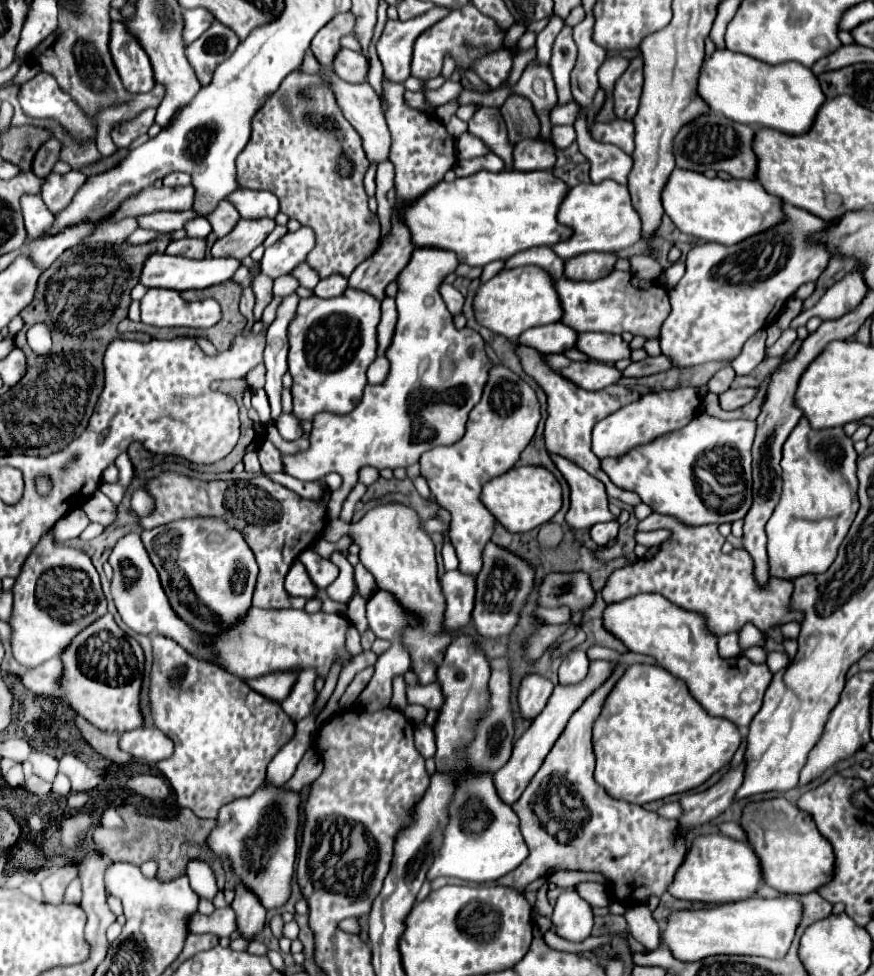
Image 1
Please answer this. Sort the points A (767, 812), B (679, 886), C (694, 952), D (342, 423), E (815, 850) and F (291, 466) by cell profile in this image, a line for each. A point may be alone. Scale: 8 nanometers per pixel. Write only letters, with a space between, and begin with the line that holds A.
A E
B
C
D F

